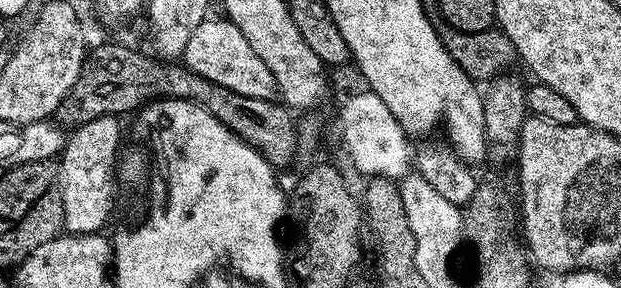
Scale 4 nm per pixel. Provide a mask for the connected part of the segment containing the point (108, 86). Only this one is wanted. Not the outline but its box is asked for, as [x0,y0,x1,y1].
[55,43,298,168]

